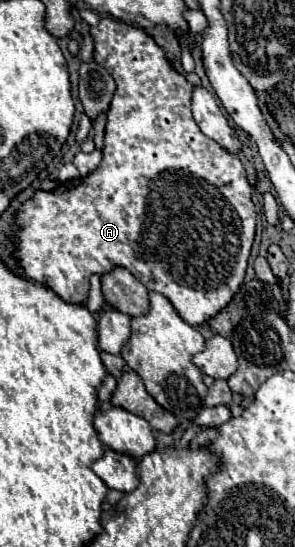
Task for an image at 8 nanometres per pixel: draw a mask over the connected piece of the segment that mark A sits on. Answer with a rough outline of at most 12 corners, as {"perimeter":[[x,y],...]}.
{"perimeter":[[102,18],[104,158],[16,216],[70,304],[124,266],[190,326],[246,276],[244,166],[150,34]]}

